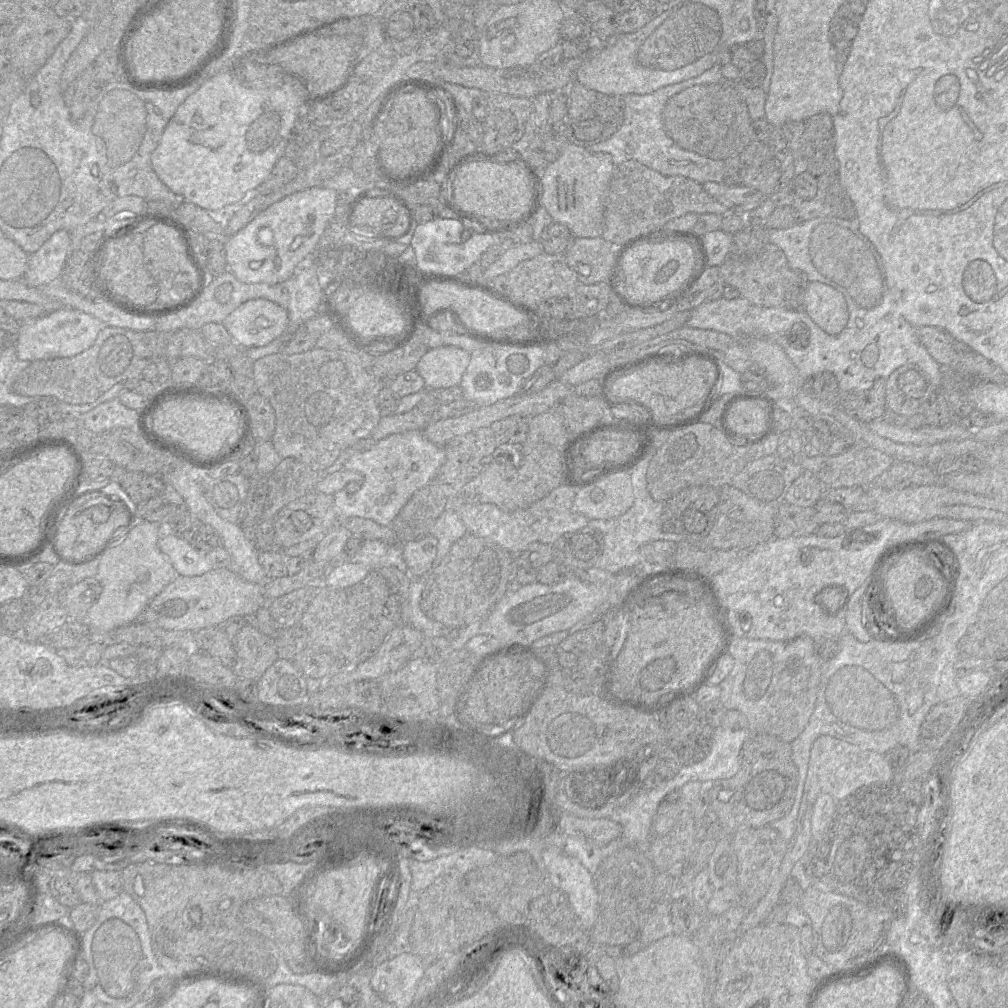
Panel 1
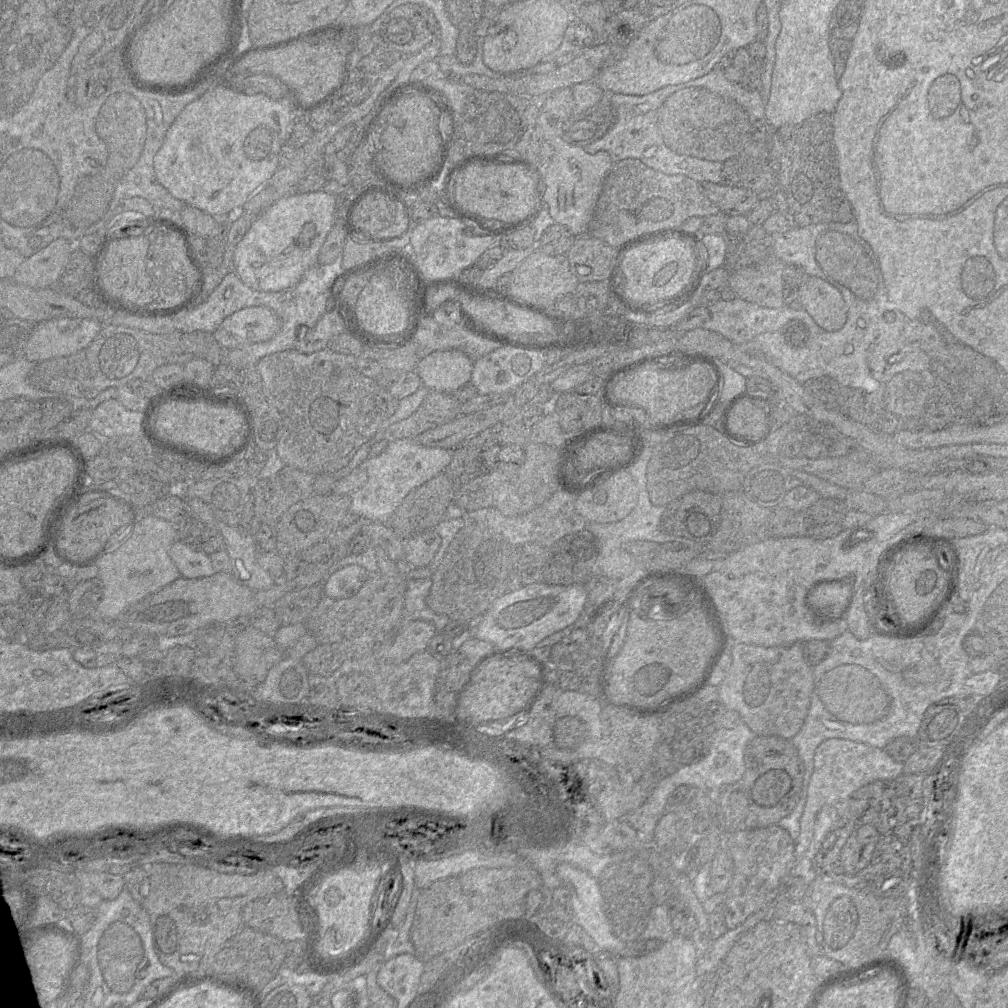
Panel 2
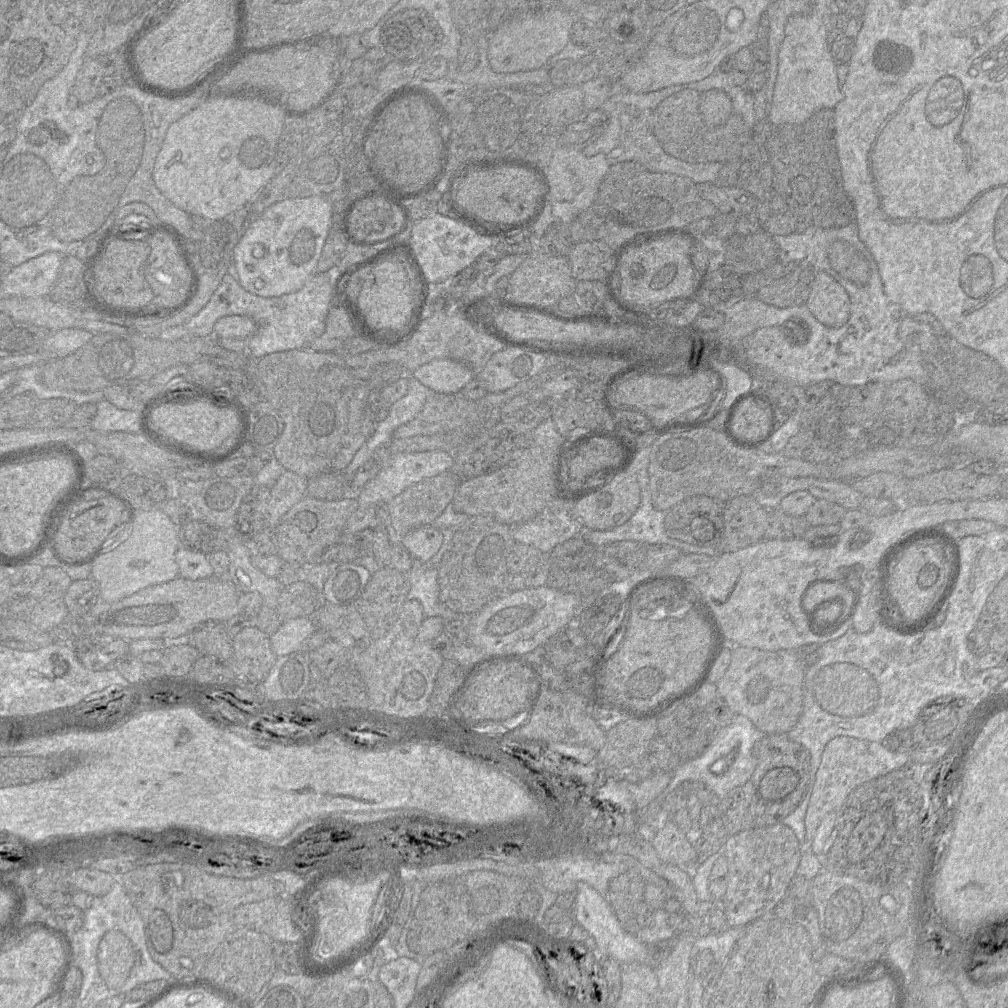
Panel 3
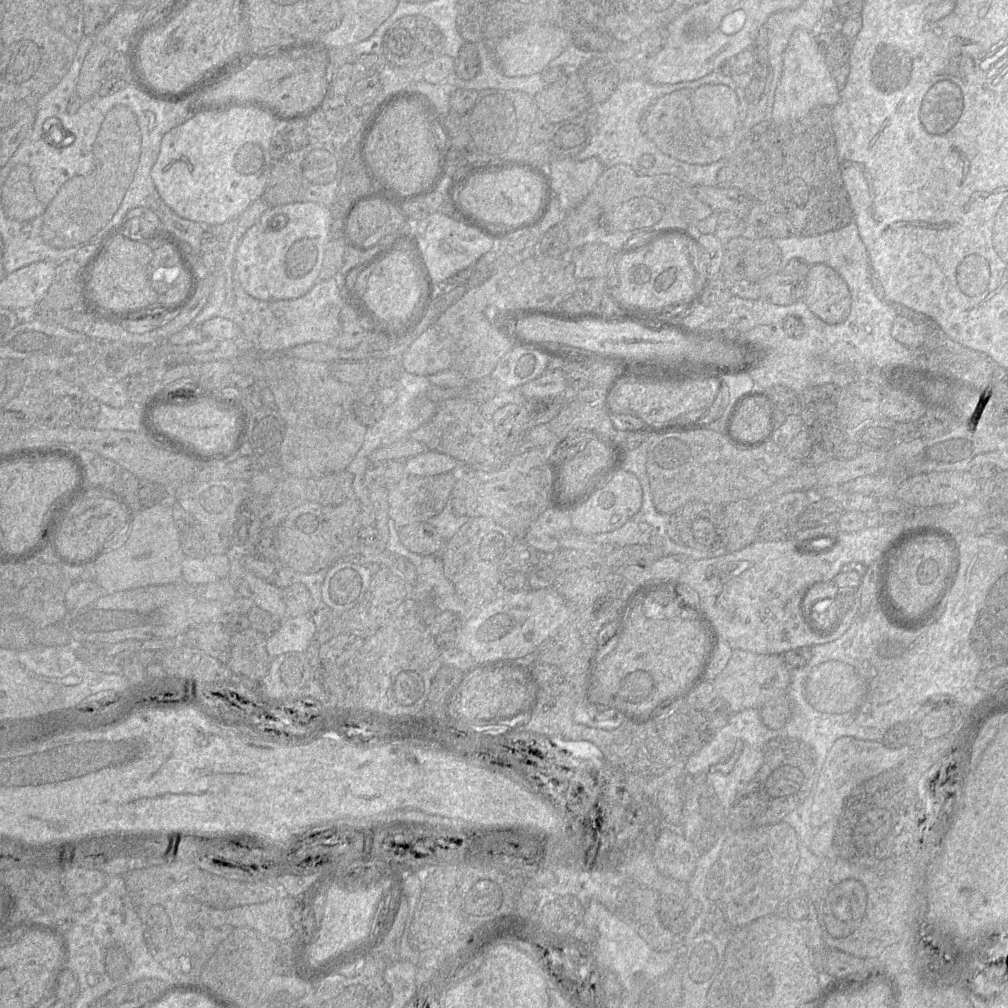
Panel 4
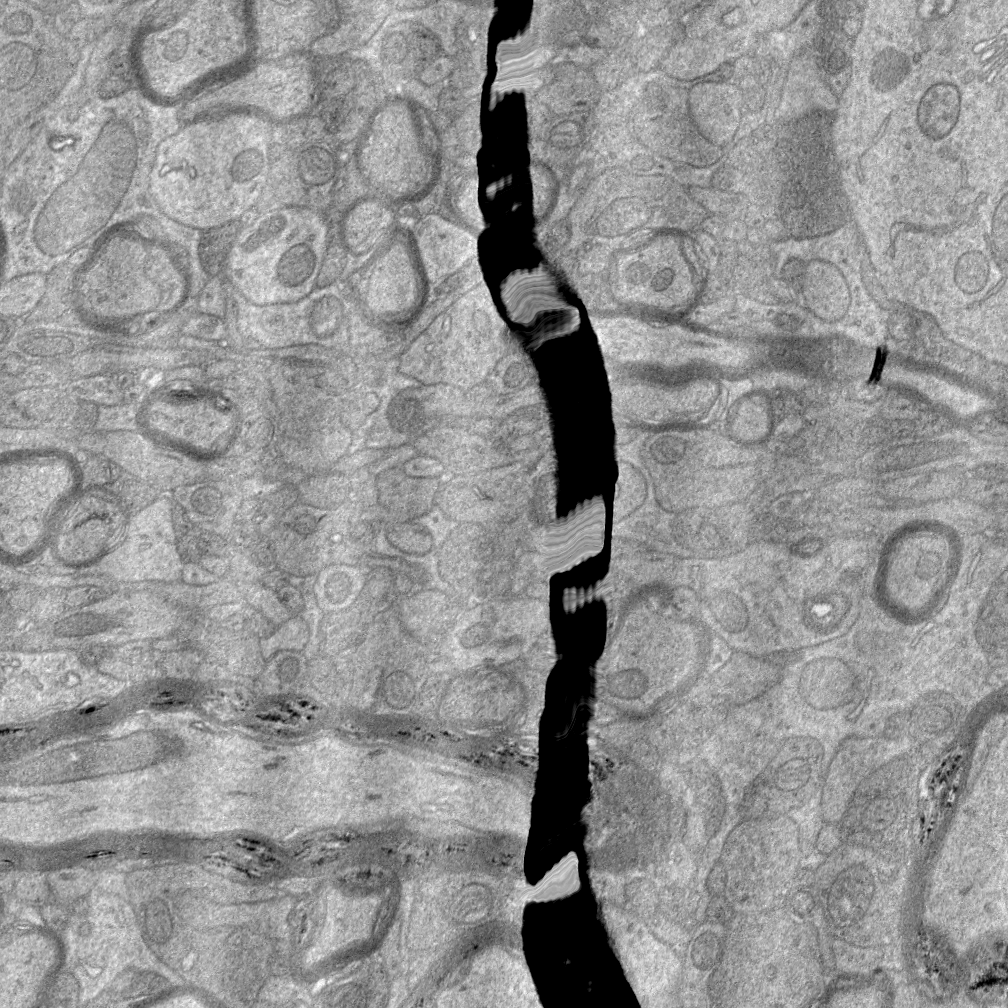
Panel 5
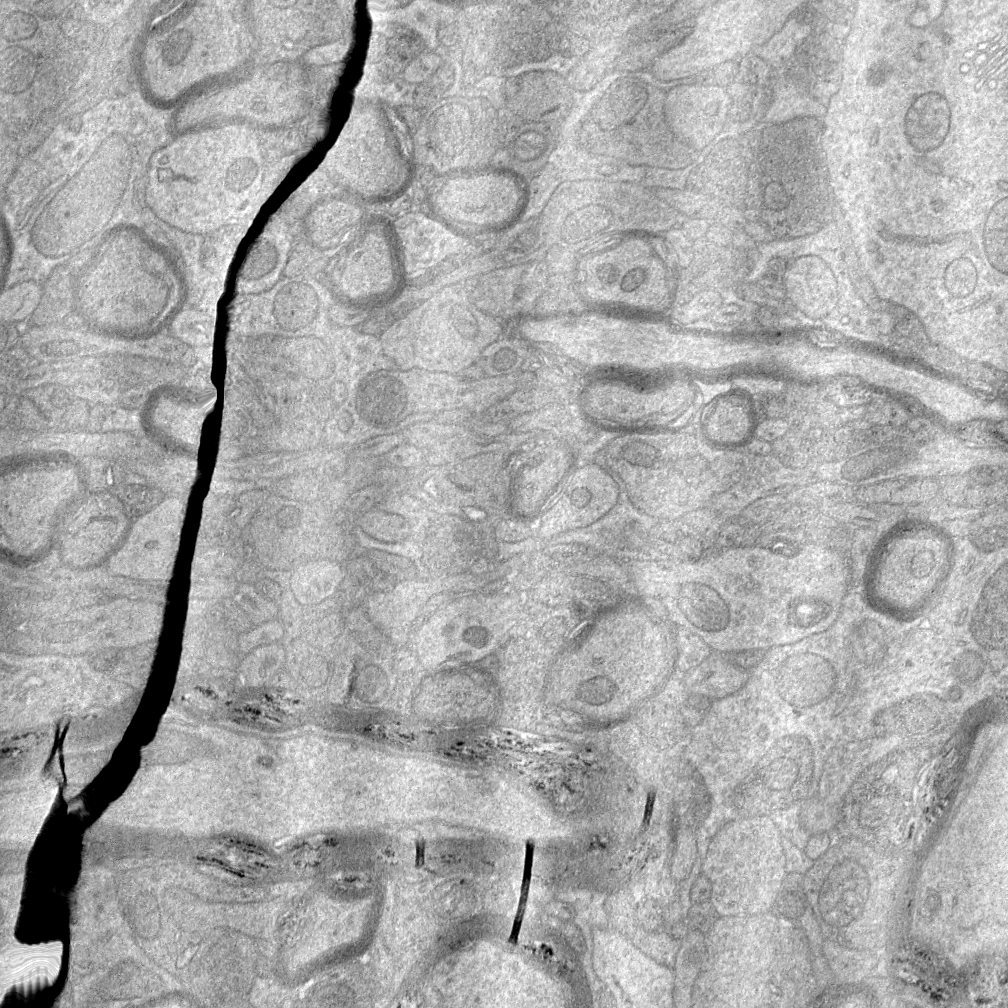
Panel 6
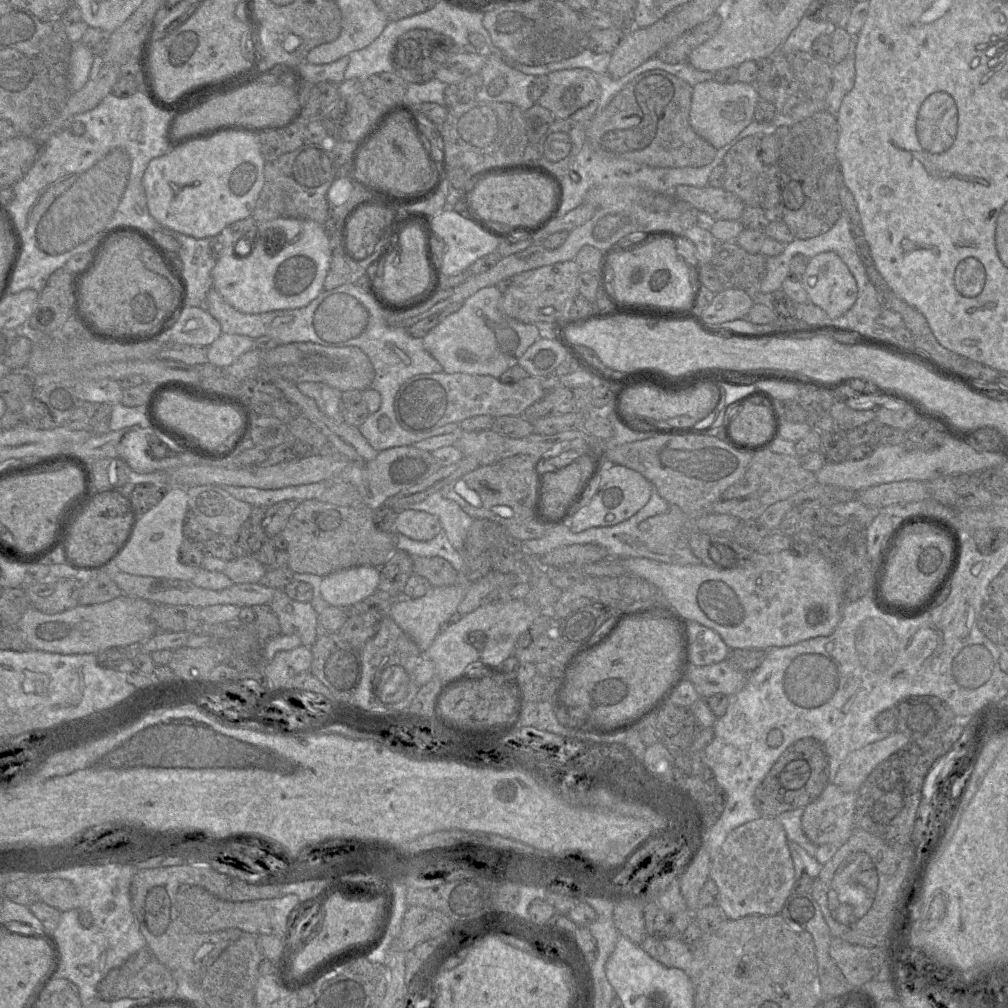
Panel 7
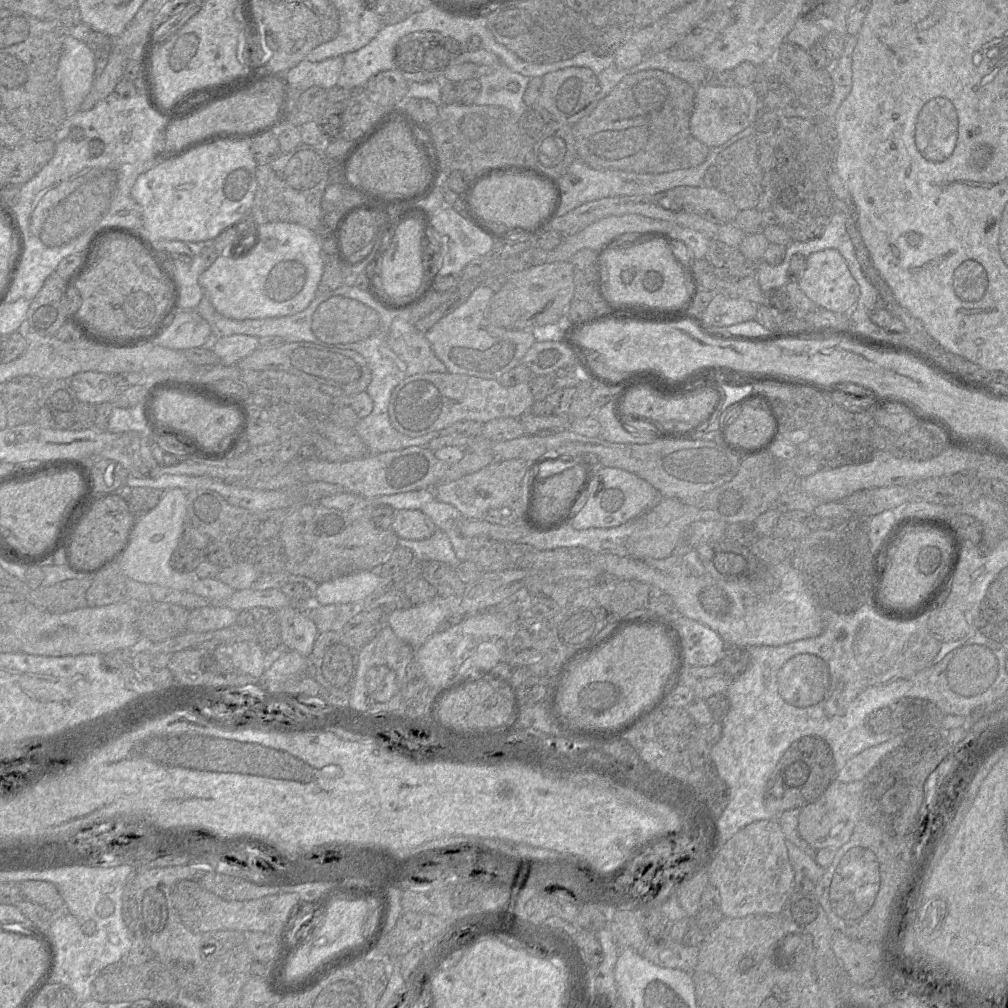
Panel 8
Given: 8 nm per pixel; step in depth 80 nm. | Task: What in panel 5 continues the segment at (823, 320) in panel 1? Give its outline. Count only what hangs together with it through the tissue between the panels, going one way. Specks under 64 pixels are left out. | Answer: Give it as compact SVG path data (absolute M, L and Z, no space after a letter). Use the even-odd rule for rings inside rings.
M819 259L807 262L802 278L801 301L825 321L841 319L850 305L850 293L840 270Z

